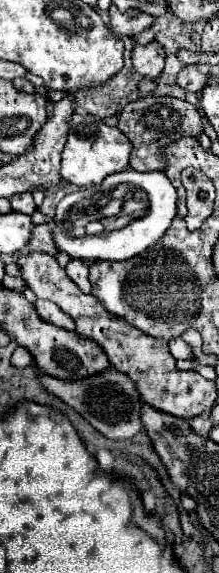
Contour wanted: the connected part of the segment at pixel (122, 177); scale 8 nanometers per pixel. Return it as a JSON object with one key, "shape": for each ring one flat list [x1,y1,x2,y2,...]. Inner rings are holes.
{"shape":[[127,168,123,172,117,172,117,174,111,174,105,178,105,182,101,182,99,186,93,186,93,188,83,188,79,192,73,192,73,194,67,194,57,206,55,206,55,218,53,218,53,240,55,240,55,246,57,246,57,252,63,252,67,254,69,258,73,260,127,260,127,258,133,258,141,252,145,252,151,244,159,242,161,236,165,234,165,230,169,228,171,220,175,218,175,208,177,208,177,192,173,188,173,184,169,182,169,178,163,174,163,172,137,172,133,168],[119,184,129,184,137,190,143,190,147,194,147,198,151,198,151,212,147,208,147,214,139,220,133,220,129,226,121,228,121,230,115,230,115,232,103,232,99,236,83,236,83,238,73,238,69,234,65,234,63,230,63,222,67,220,69,216,69,208,73,208,79,200,85,200,89,196,93,196,97,192,97,188,105,188,105,192,111,192,113,188,117,188]]}

